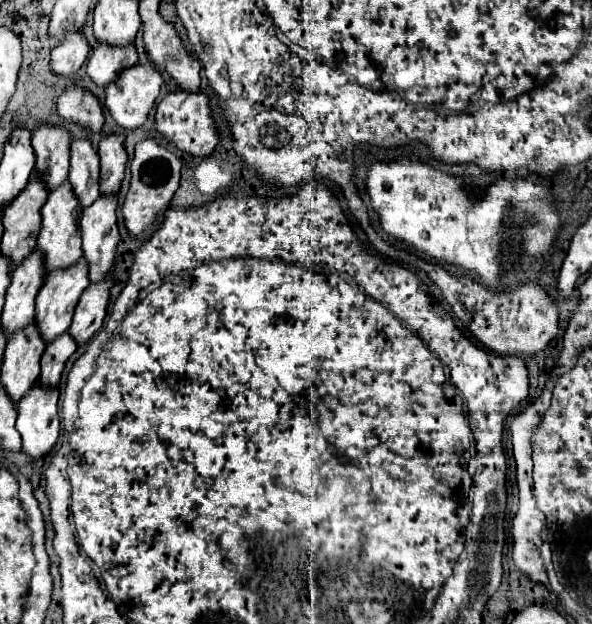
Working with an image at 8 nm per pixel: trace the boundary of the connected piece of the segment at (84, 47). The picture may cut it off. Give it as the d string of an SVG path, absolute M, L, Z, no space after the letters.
M73 30L51 50L51 70L61 76L73 76L85 62L89 52L89 42L83 30Z

